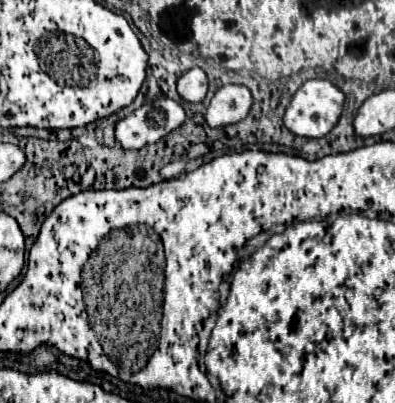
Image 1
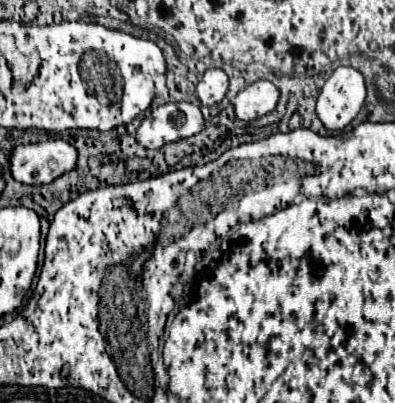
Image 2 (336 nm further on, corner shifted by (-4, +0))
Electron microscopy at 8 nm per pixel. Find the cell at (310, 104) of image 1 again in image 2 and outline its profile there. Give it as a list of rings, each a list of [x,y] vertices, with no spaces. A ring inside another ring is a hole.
[[[337,67],[317,97],[317,117],[329,131],[345,129],[365,101],[363,75],[353,67]]]

